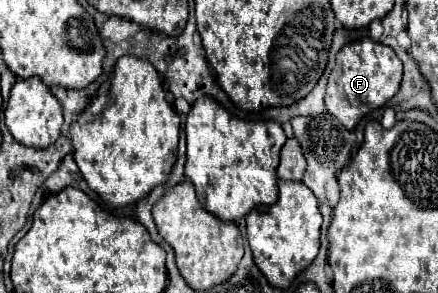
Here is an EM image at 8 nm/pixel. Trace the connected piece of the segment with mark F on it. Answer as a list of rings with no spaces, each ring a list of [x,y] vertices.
[[[373,39],[351,41],[337,53],[337,61],[327,83],[325,107],[333,117],[337,117],[339,123],[343,123],[347,129],[353,129],[363,115],[385,105],[397,93],[401,77],[403,65],[393,49]]]

